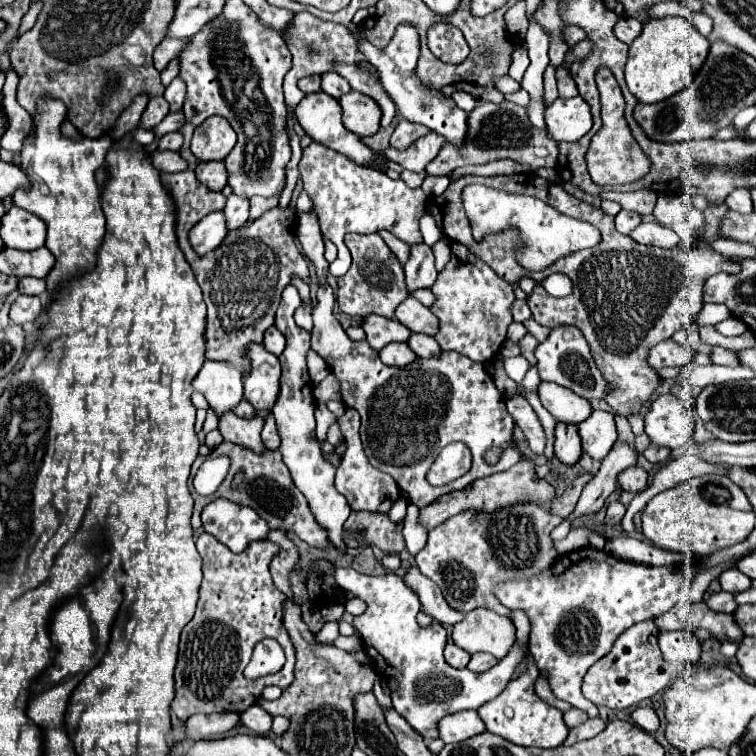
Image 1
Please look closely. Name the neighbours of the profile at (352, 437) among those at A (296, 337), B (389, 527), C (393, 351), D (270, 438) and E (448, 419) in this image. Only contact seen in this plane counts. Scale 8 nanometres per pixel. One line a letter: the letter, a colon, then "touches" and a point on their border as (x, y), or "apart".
A: touches (340, 491)
B: touches (369, 511)
C: apart
D: apart
E: touches (378, 468)

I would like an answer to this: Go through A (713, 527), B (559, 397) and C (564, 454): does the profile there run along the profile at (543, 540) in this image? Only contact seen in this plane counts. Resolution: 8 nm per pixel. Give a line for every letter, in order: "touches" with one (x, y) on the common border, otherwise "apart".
A: apart
B: apart
C: apart

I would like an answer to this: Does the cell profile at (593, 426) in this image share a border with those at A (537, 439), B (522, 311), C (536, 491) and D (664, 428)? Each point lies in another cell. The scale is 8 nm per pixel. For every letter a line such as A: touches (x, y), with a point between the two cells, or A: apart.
A: apart
B: apart
C: apart
D: apart

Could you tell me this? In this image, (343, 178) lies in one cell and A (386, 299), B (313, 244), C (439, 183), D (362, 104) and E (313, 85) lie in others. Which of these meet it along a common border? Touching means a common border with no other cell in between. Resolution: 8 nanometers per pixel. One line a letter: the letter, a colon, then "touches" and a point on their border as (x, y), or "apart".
A: touches (350, 251)
B: touches (318, 222)
C: touches (424, 192)
D: apart
E: apart

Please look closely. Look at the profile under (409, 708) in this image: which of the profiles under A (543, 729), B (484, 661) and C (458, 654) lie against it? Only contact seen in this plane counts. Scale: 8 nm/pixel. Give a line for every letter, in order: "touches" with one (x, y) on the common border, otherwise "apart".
A: touches (495, 696)
B: touches (481, 672)
C: touches (448, 662)

